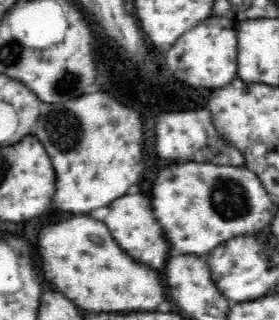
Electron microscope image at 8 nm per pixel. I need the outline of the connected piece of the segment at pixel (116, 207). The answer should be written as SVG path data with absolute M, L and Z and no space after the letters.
M128 194L128 196L122 196L118 200L114 200L110 204L110 212L106 216L106 226L110 228L112 236L116 236L118 244L128 250L132 256L136 256L138 260L144 260L146 264L154 266L154 268L164 268L164 264L168 262L168 254L170 254L170 244L158 224L159 220L156 220L156 213L152 204L150 204L150 198L144 196L144 194Z

